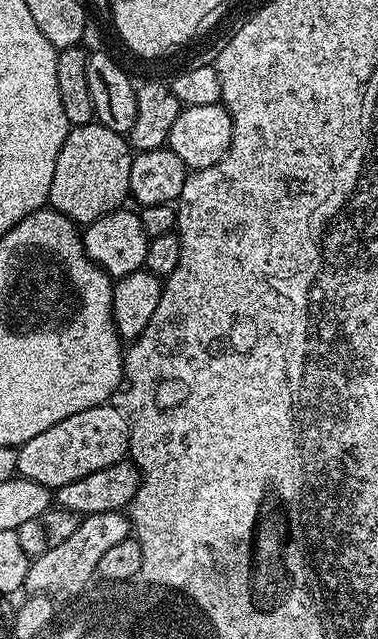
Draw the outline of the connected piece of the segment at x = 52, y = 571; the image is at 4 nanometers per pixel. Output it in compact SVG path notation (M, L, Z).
M115 510L83 515L78 528L74 528L72 535L63 544L58 544L58 548L50 548L50 552L42 552L42 556L31 559L27 589L47 595L53 600L72 598L75 594L82 593L87 588L88 581L97 577L98 560L102 560L103 554L114 544L126 540L131 534L132 523L127 513Z

